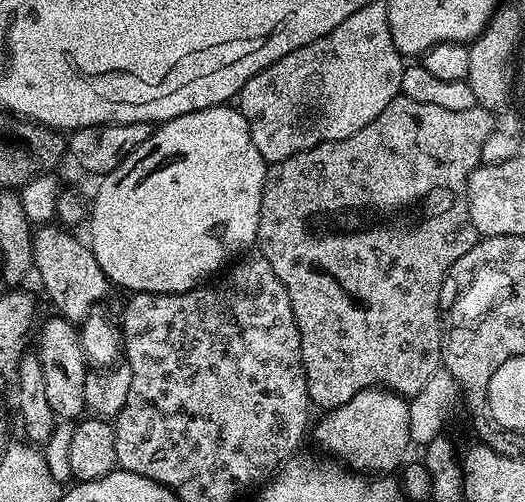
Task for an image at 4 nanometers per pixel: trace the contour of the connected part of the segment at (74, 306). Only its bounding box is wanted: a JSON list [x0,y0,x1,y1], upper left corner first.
[33,224,111,324]

